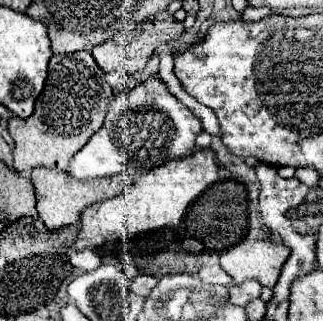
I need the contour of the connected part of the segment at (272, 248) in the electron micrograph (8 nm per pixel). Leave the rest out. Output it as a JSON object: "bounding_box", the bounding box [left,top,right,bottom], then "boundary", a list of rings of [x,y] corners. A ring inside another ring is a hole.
{"bounding_box":[221,240,291,288],"boundary":[[[245,240],[221,252],[221,268],[235,280],[235,284],[257,280],[261,286],[273,288],[289,254],[291,250],[283,244],[273,244],[267,240]]]}

